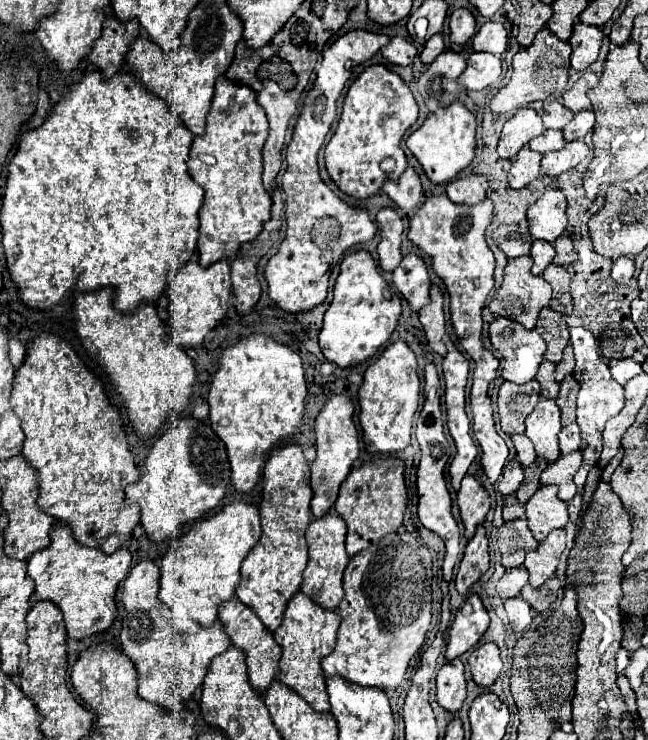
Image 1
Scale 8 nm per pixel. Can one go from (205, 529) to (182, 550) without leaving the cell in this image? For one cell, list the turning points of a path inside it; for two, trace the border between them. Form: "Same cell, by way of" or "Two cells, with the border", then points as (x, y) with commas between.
Same cell, by way of (207, 543), (184, 551)

